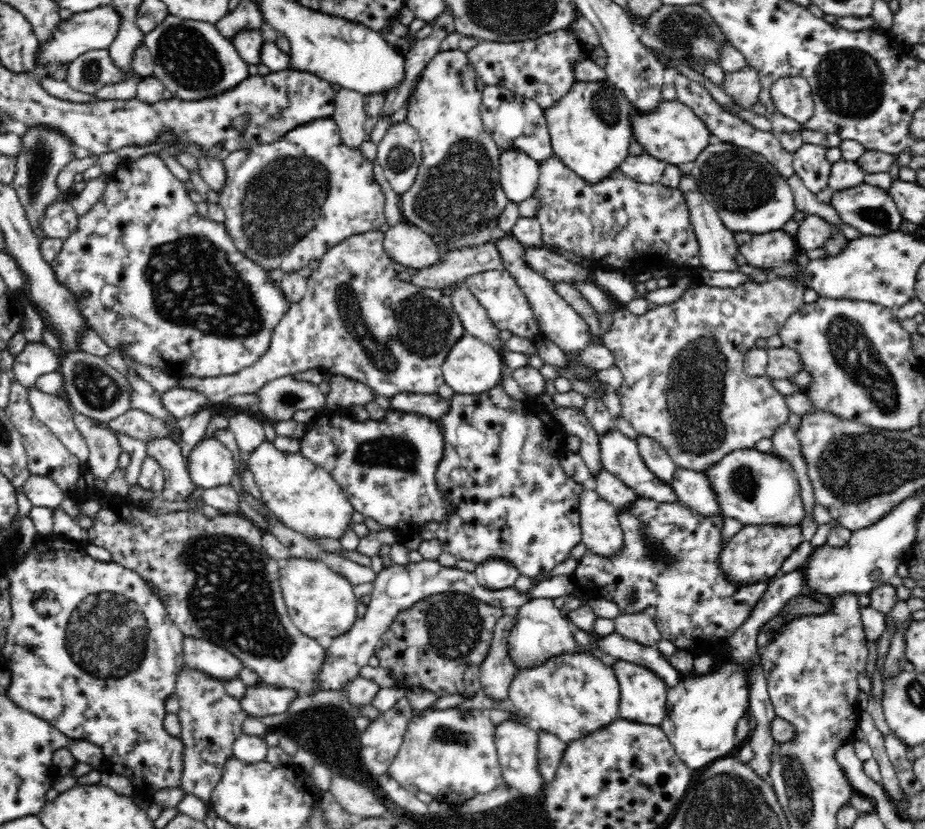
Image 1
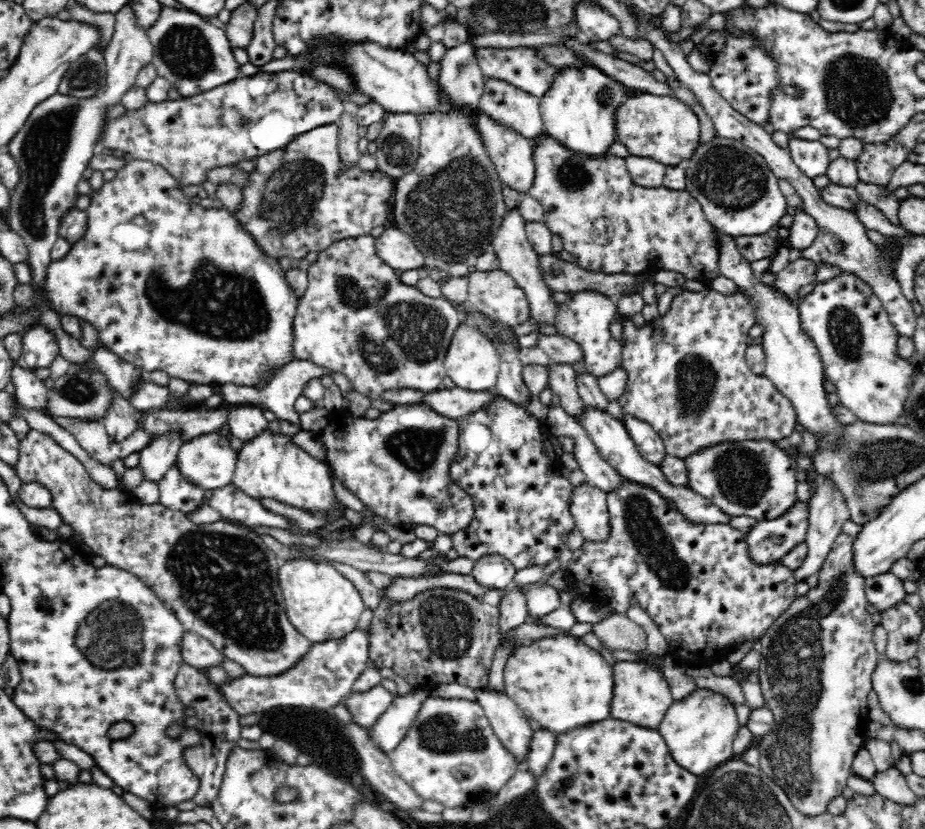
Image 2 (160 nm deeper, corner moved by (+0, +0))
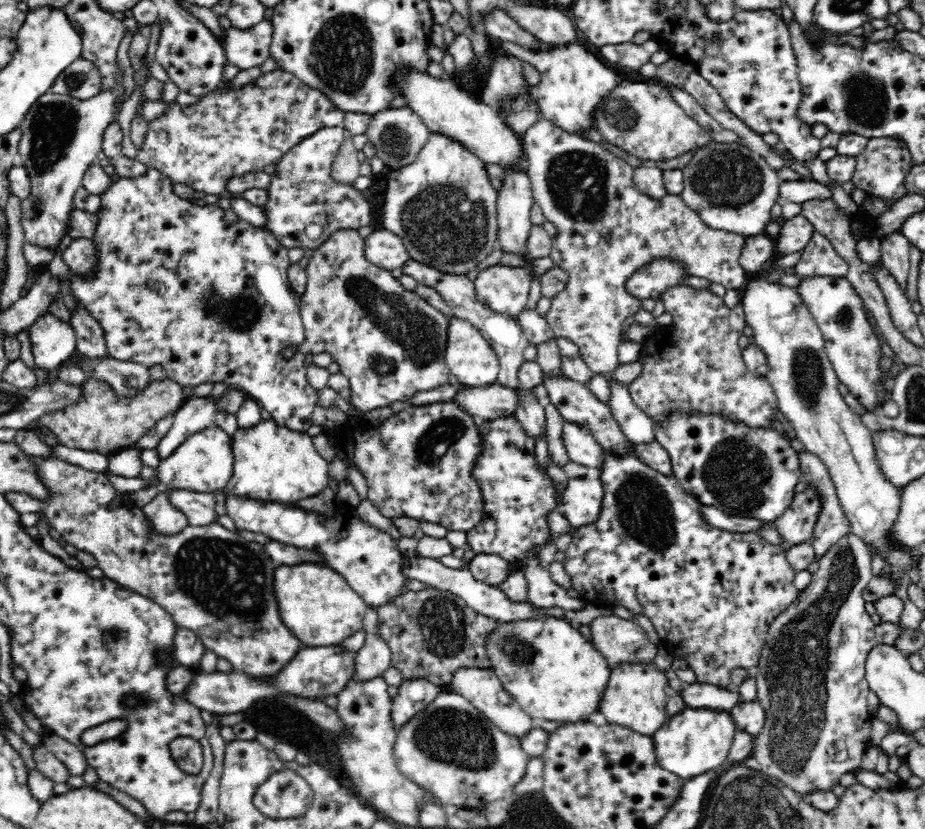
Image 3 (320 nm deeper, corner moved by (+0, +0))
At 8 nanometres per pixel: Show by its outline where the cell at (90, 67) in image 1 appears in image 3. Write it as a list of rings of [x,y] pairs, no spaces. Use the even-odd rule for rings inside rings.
[[[76,60],[50,84],[48,92],[88,100],[100,93],[100,74],[88,60]]]

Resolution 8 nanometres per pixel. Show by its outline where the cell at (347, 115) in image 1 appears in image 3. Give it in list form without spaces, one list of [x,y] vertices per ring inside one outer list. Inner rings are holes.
[[[350,136],[341,144],[336,158],[332,163],[330,178],[340,185],[353,186],[356,178],[360,176],[360,160],[358,150],[354,147]]]

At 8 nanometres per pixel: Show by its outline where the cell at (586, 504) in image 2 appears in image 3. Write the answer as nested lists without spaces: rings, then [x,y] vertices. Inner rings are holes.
[[[588,467],[584,477],[568,480],[562,497],[562,514],[575,528],[592,524],[598,518],[604,496],[600,475],[600,469]]]

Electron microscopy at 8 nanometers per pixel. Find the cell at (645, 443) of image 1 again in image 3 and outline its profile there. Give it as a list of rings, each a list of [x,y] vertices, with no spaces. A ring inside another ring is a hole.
[[[613,372],[606,379],[610,389],[606,404],[626,439],[634,445],[655,442],[653,421],[634,403],[629,385],[616,380]]]

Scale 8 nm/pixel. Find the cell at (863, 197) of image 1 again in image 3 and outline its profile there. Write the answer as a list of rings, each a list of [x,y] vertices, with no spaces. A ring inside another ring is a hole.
[[[786,180],[778,186],[780,197],[785,202],[802,204],[813,199],[830,199],[832,192],[826,185],[815,180]]]

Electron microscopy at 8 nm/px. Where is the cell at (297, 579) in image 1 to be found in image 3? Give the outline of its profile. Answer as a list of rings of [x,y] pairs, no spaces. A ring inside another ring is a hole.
[[[315,563],[279,565],[274,570],[273,580],[280,619],[306,647],[336,646],[363,630],[366,603],[334,569]]]

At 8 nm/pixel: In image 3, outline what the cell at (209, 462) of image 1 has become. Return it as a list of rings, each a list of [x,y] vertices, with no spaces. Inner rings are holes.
[[[209,427],[192,434],[156,468],[156,479],[165,490],[183,490],[195,493],[214,493],[226,487],[234,469],[232,438],[218,427]]]

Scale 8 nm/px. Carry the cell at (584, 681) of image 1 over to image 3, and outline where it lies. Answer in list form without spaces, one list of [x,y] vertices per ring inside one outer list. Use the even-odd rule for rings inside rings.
[[[547,615],[512,622],[498,620],[496,628],[490,630],[484,640],[484,651],[488,668],[494,671],[502,687],[514,697],[520,708],[529,713],[536,722],[558,720],[578,723],[599,710],[602,695],[610,679],[611,668],[591,639],[582,635],[578,627],[570,621]]]

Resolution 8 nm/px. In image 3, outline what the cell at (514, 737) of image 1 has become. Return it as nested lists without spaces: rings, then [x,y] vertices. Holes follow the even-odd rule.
[[[472,666],[470,668],[458,668],[453,674],[450,685],[447,686],[450,692],[462,695],[468,699],[480,712],[483,712],[502,732],[520,738],[524,736],[536,721],[524,712],[520,705],[510,696],[510,693],[502,687],[501,681],[490,668]]]

